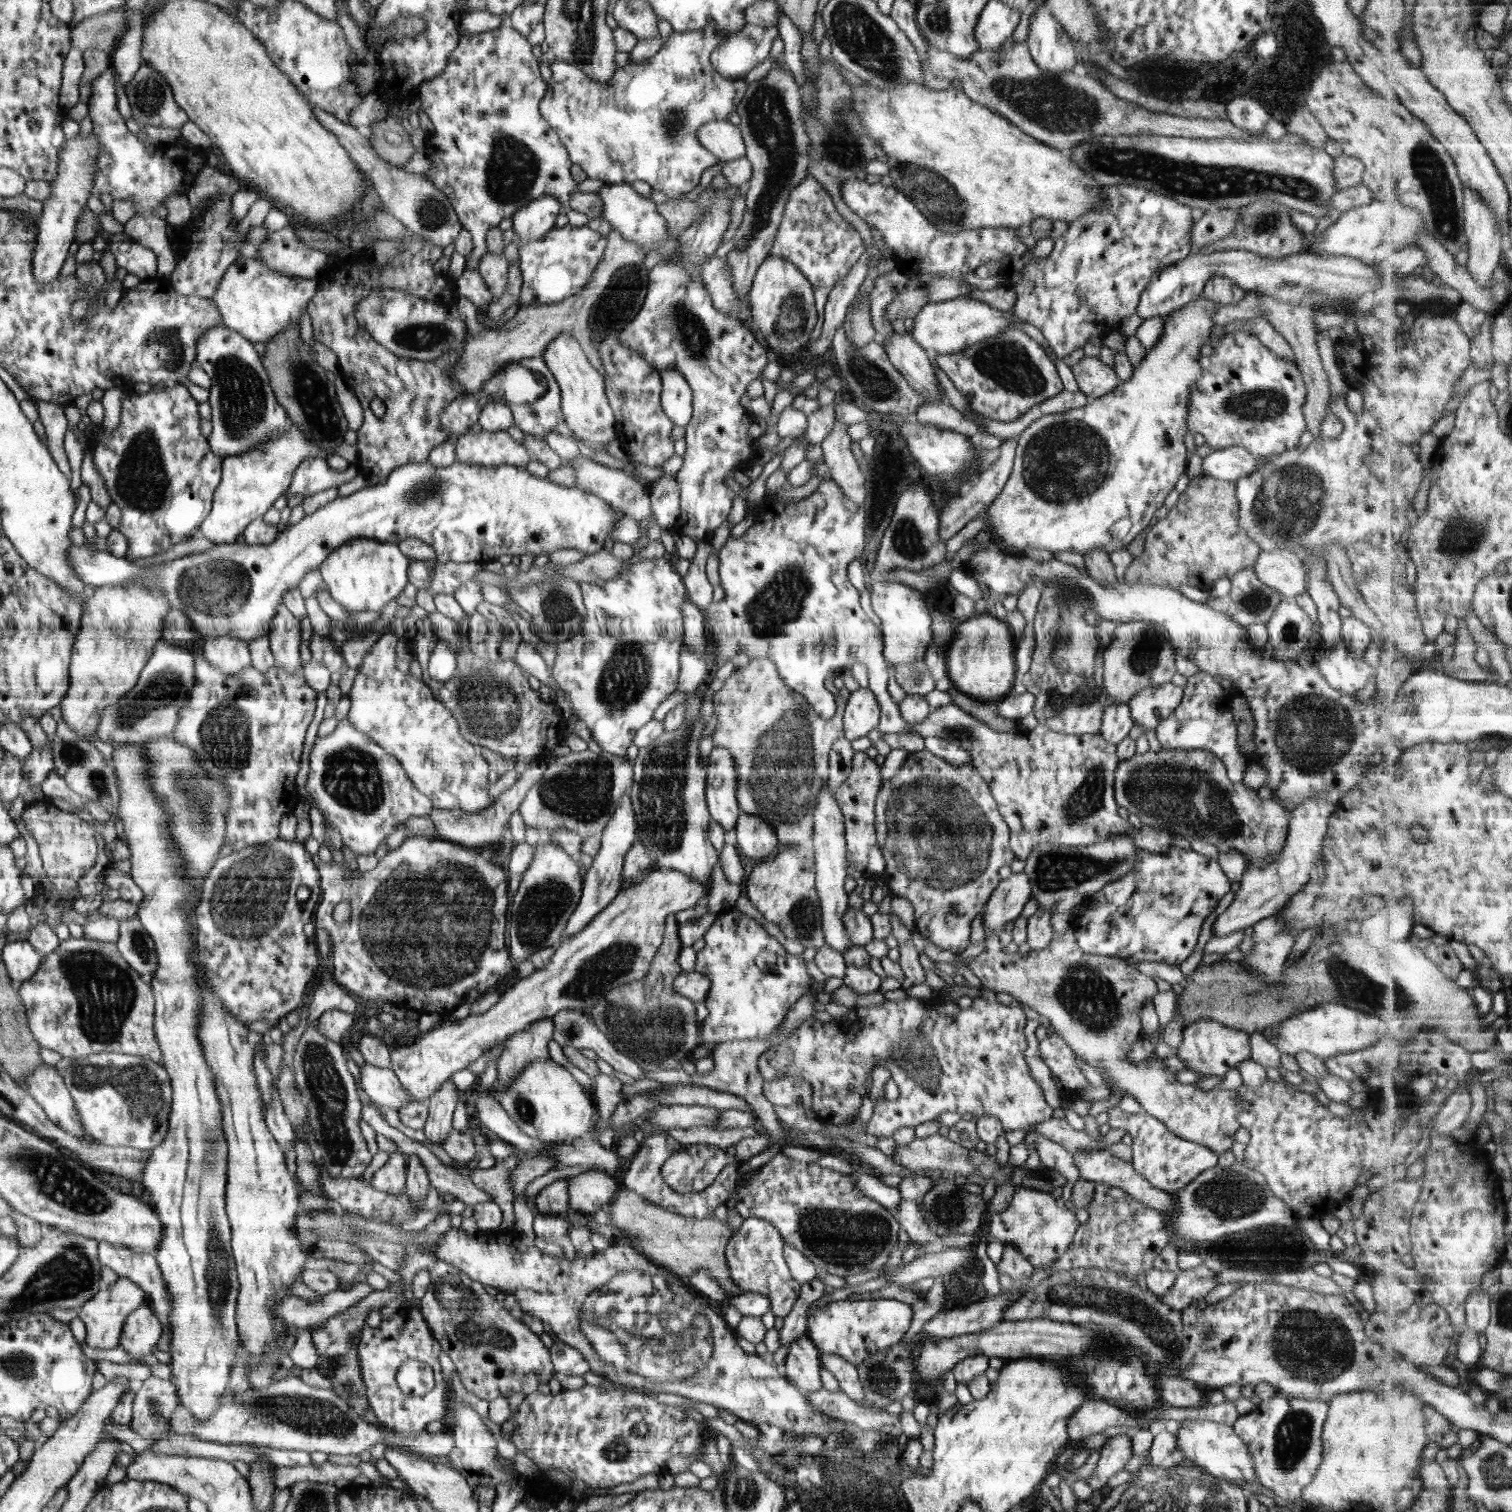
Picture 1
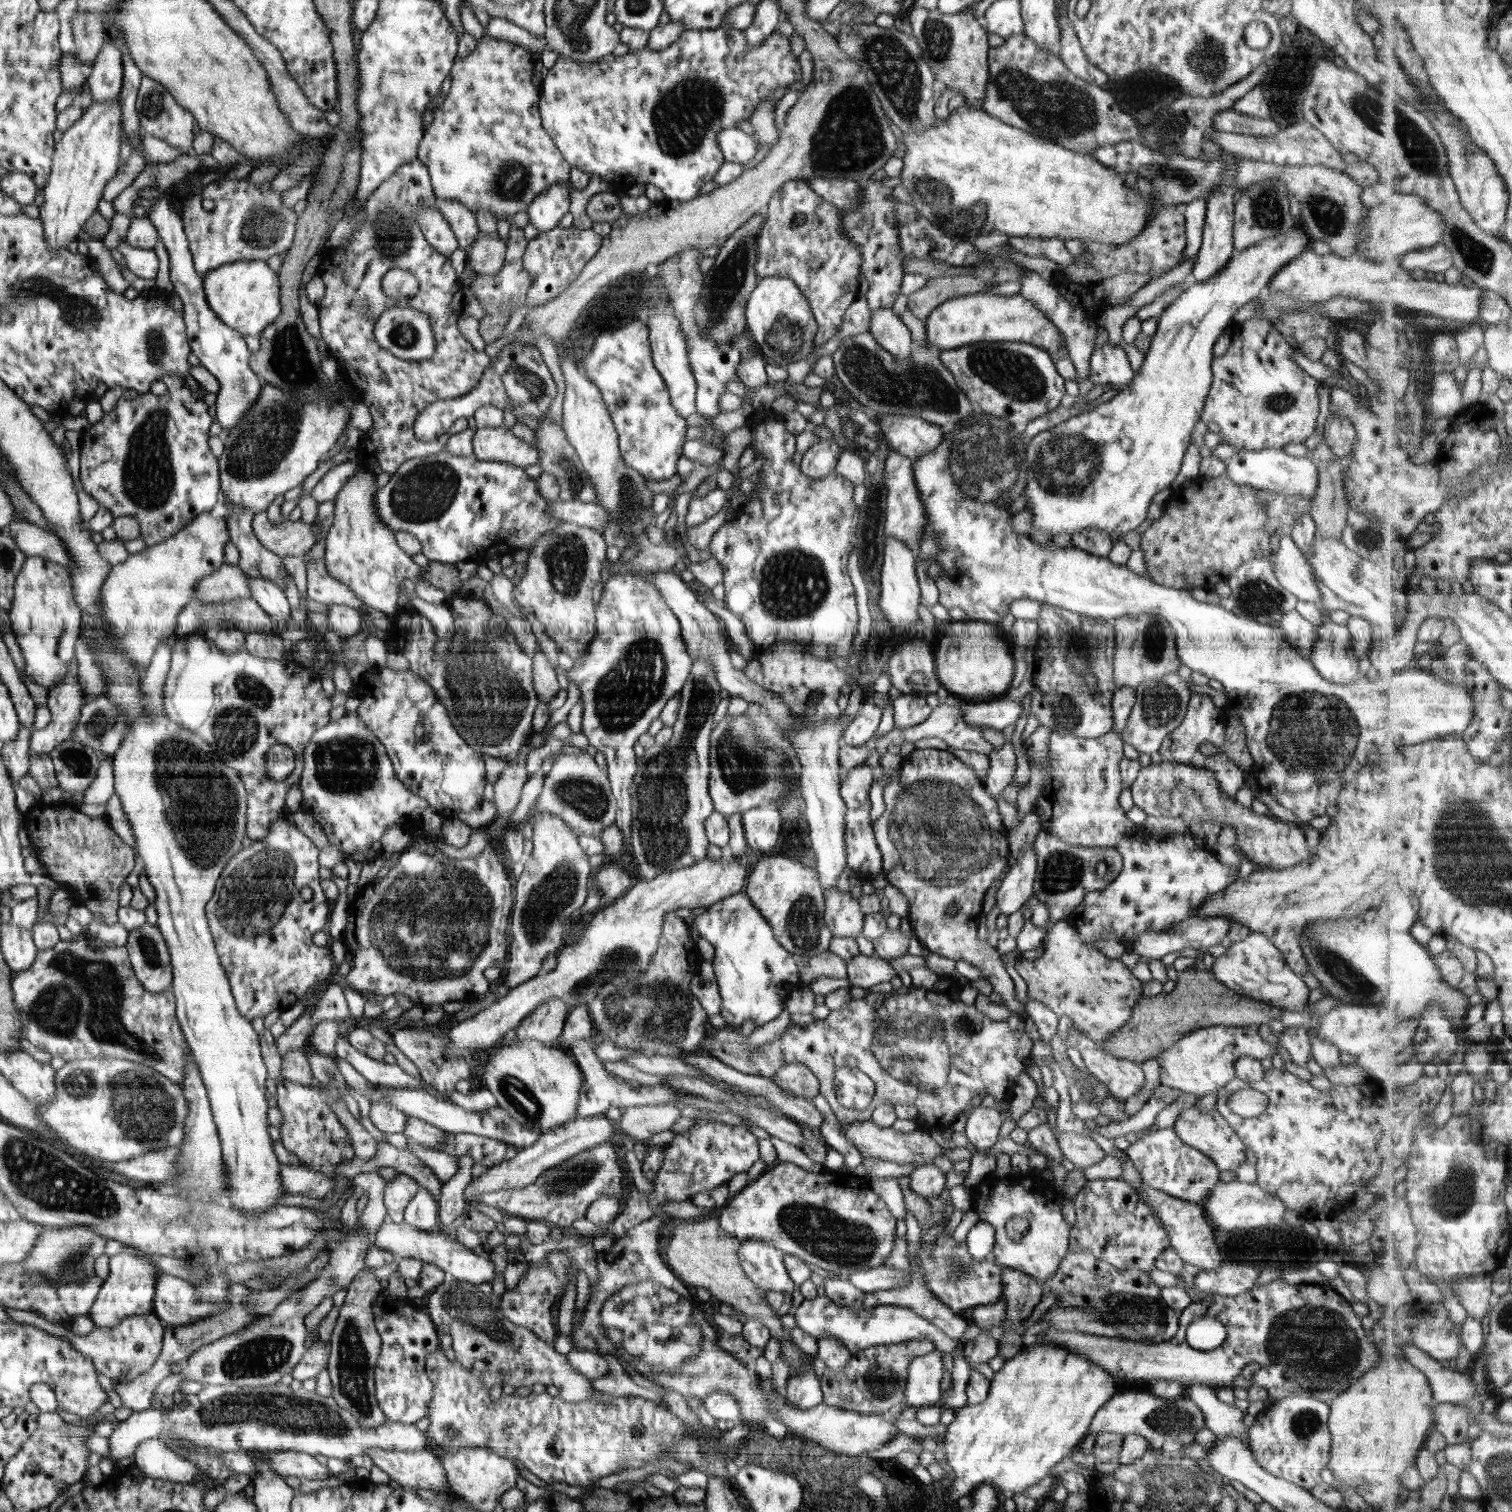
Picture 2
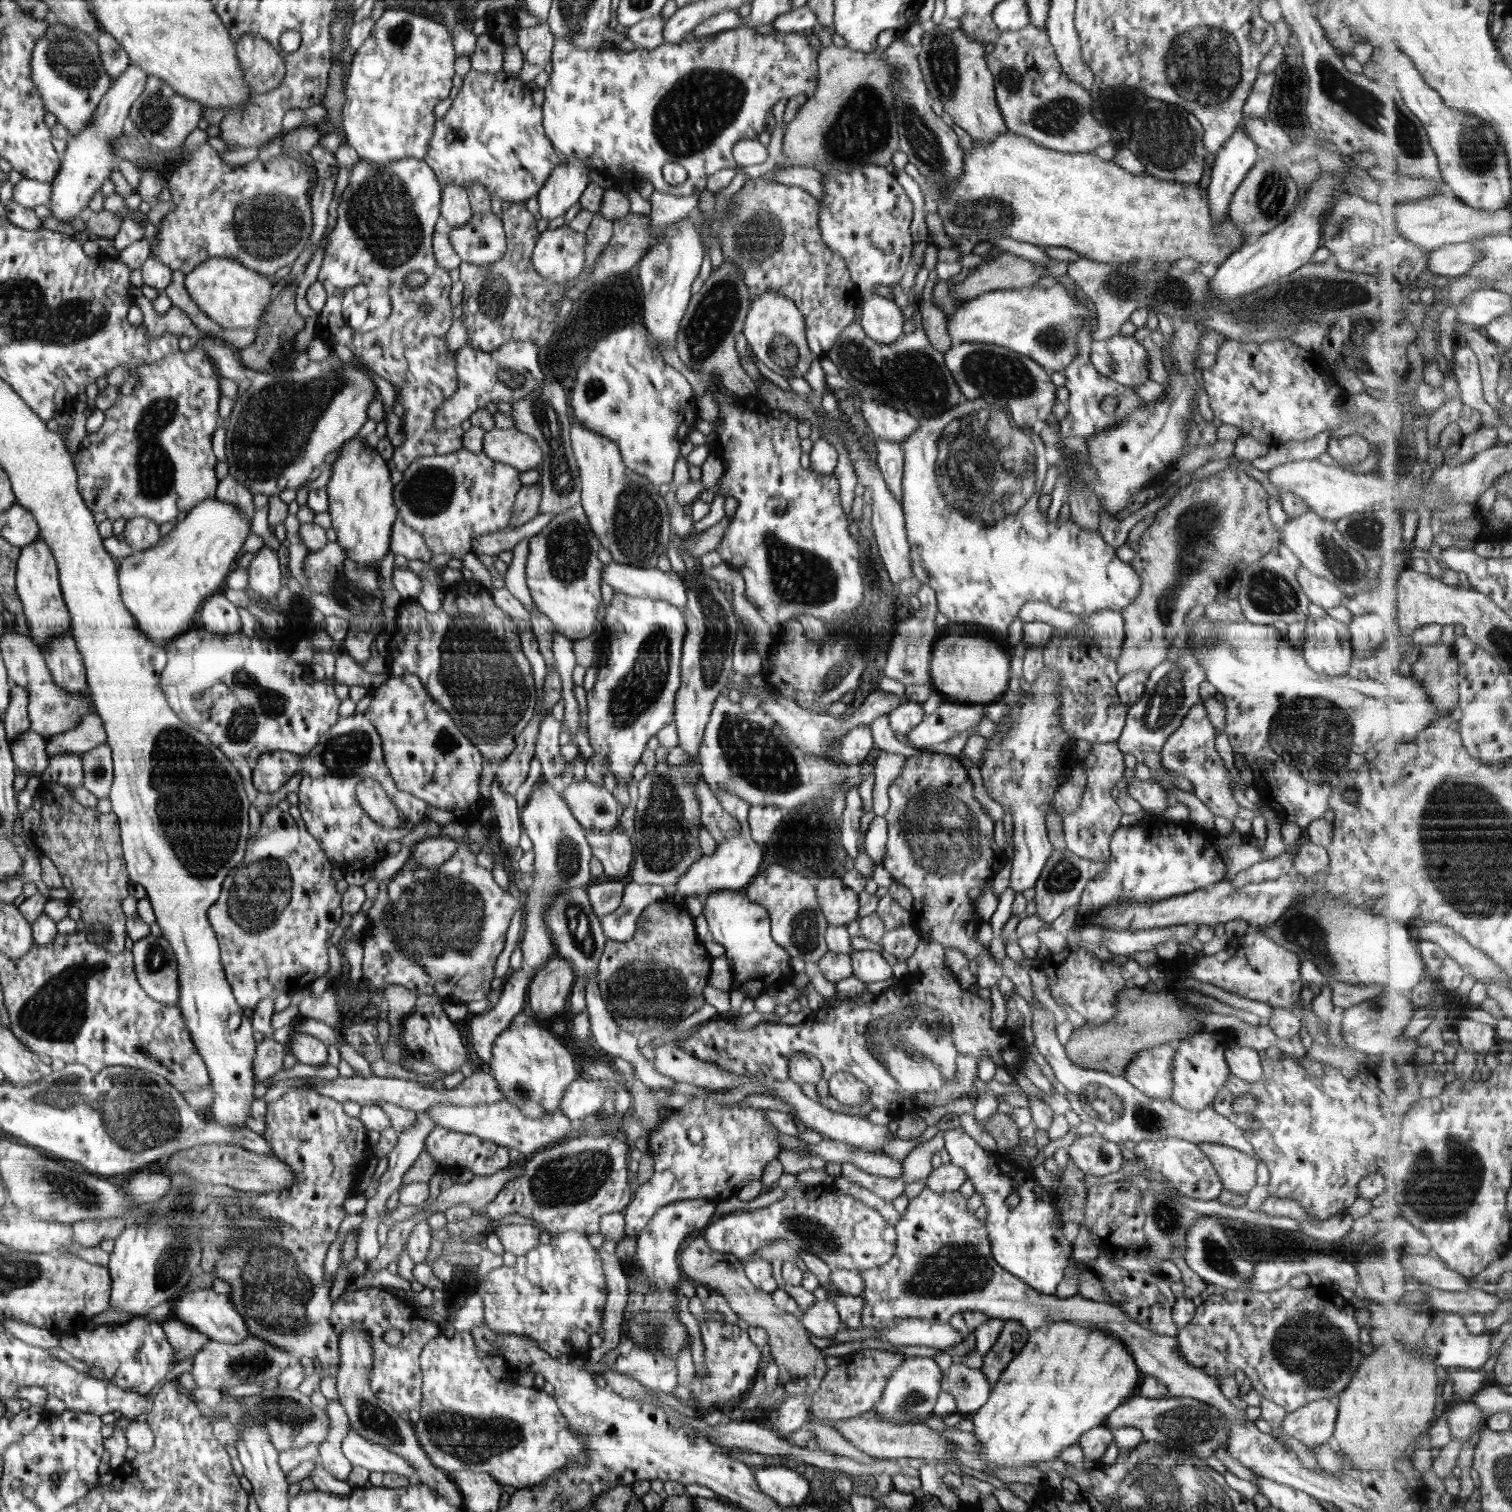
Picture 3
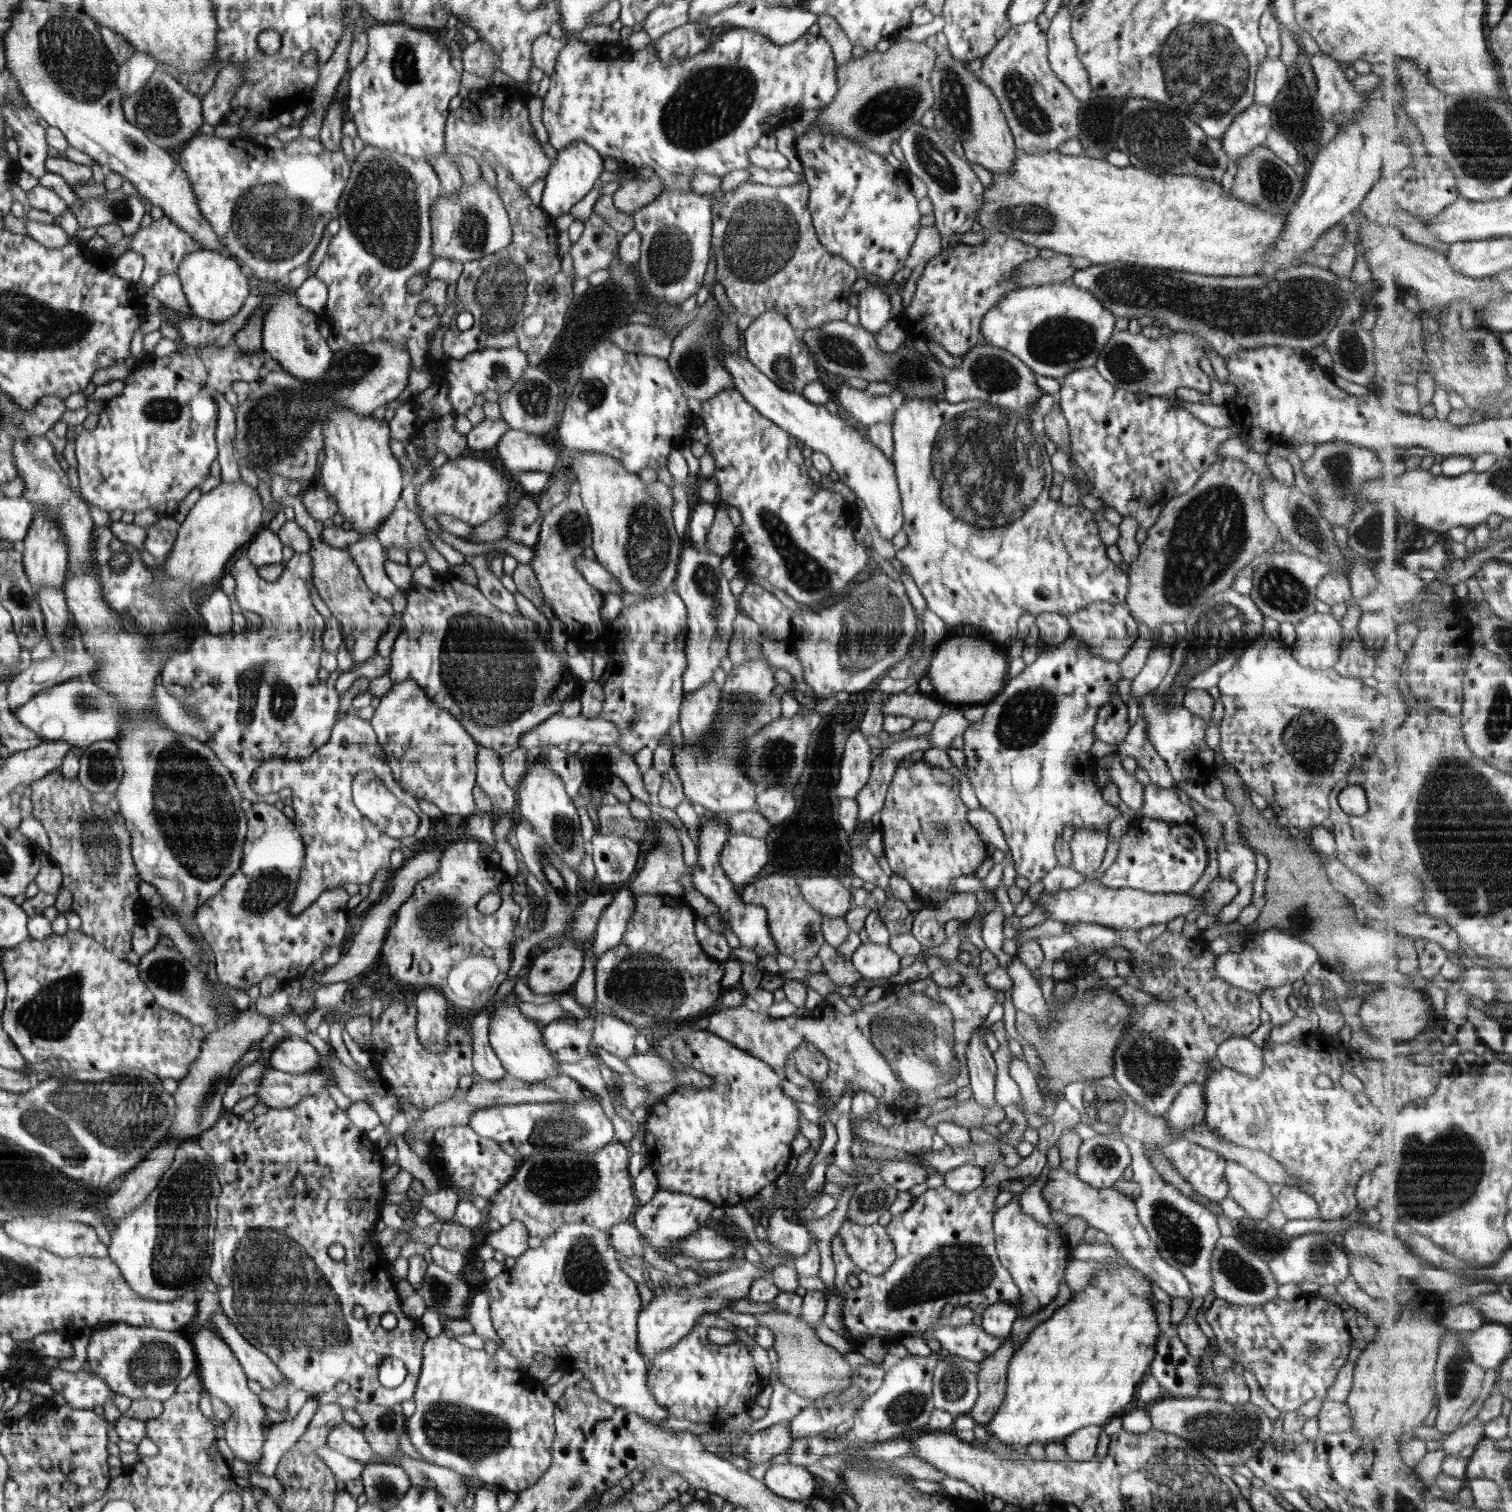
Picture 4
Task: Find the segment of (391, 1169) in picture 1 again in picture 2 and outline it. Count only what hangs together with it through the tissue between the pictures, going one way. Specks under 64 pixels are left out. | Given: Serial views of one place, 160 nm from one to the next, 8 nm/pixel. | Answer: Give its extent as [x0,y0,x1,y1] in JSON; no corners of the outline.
[383,1173,418,1221]

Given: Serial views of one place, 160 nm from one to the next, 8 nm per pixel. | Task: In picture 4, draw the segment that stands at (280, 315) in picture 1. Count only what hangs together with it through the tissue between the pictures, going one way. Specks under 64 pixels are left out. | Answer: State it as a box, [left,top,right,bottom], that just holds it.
[176,250,250,323]

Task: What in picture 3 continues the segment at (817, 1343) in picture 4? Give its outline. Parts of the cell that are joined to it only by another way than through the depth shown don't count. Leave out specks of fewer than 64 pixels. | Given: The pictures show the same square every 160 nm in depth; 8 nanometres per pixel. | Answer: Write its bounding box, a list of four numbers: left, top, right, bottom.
[680,1234,828,1395]

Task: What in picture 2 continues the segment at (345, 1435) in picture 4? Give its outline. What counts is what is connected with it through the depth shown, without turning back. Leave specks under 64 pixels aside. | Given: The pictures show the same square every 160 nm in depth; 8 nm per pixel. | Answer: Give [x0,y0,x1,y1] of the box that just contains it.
[365,1448,454,1495]

